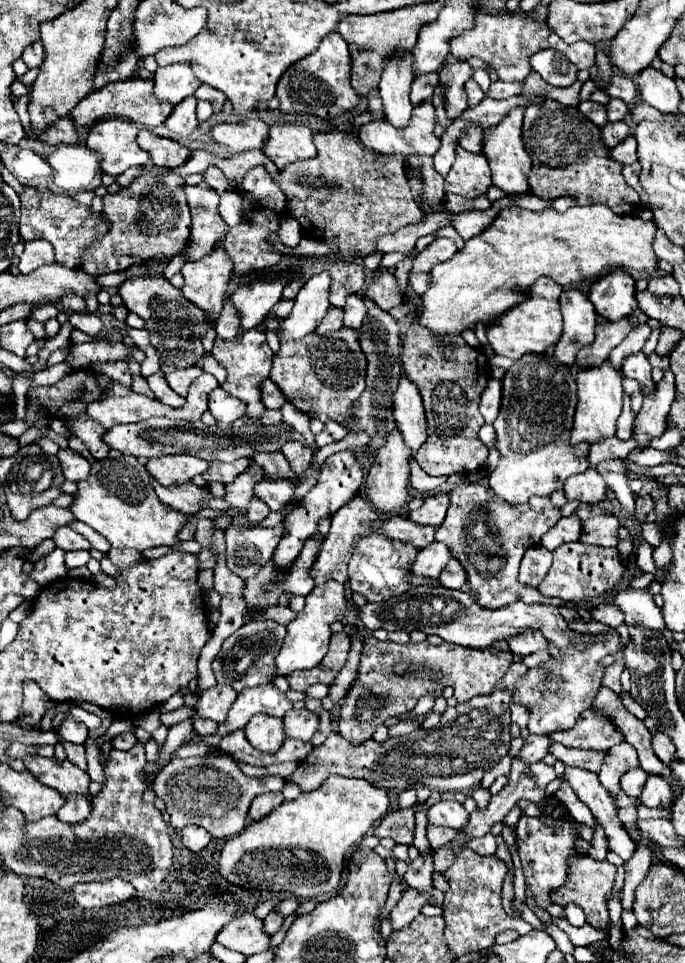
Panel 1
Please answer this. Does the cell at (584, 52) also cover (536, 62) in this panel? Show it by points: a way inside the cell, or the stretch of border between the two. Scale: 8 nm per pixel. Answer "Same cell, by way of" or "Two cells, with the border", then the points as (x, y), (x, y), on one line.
Two cells, with the border (549, 48), (561, 51), (563, 55), (567, 56), (568, 62), (571, 62), (572, 66), (577, 67), (578, 70)

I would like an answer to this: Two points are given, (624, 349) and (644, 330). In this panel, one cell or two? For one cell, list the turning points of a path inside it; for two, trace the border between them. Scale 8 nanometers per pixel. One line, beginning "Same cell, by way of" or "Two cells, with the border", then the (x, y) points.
Same cell, by way of (634, 340)

